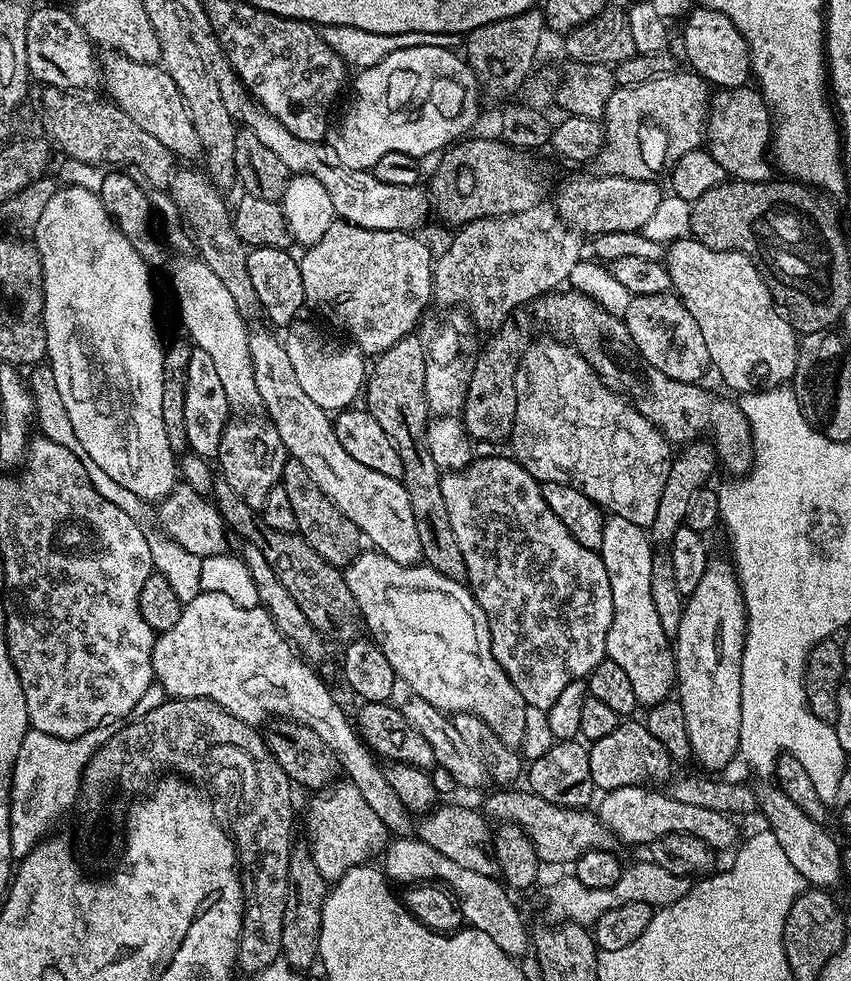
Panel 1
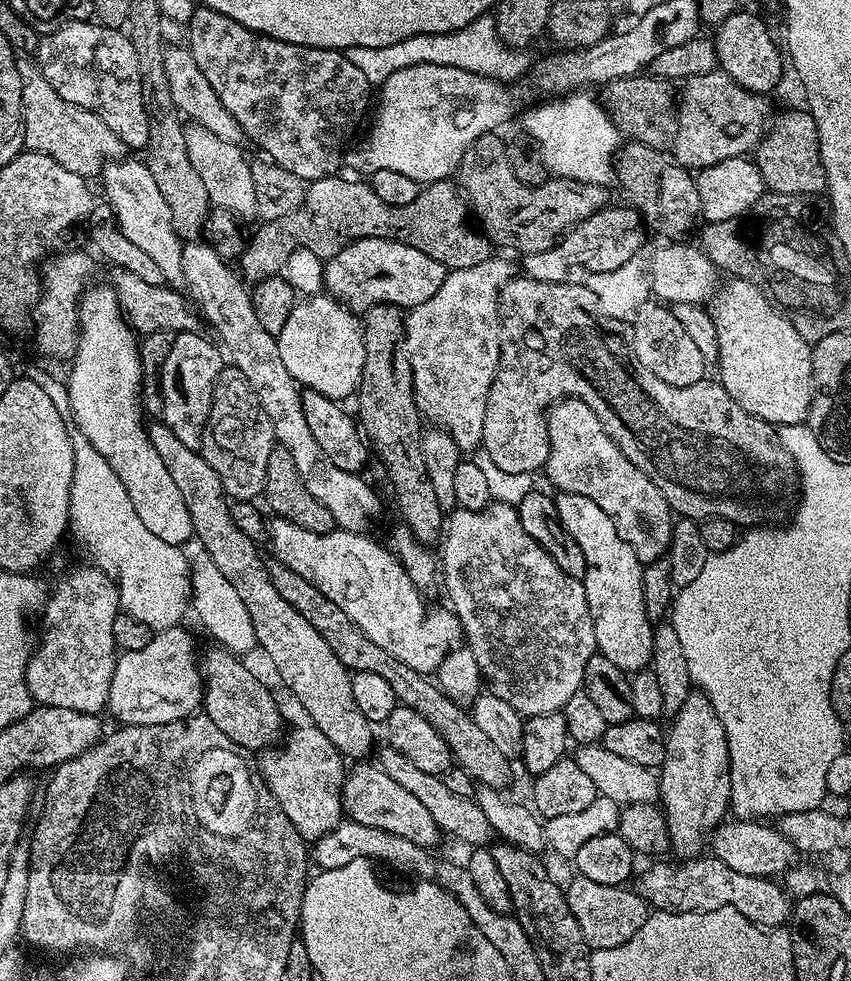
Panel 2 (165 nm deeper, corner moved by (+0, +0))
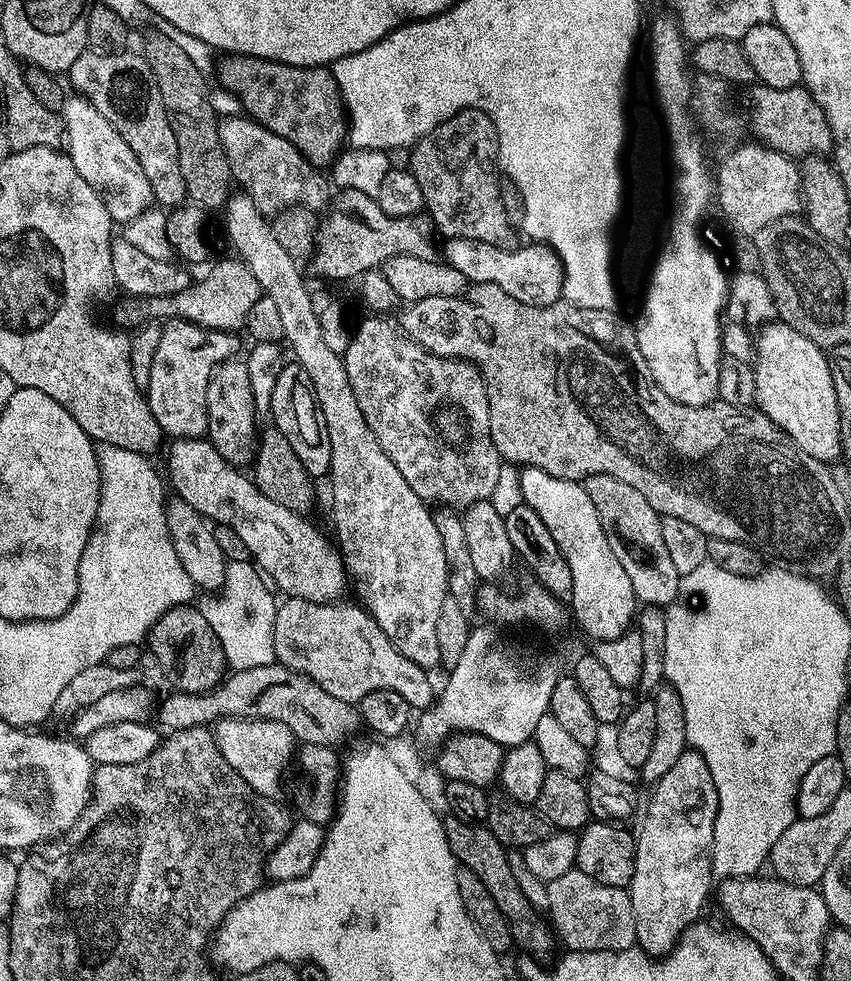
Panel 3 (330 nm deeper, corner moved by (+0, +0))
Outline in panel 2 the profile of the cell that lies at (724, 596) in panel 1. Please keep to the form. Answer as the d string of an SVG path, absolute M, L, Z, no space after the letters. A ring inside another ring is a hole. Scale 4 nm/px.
M693 690L686 698L686 702L682 702L682 710L678 710L671 717L672 729L669 727L666 732L666 754L664 755L664 763L658 769L660 778L660 798L659 803L662 805L664 813L664 822L668 825L668 843L671 851L677 852L681 861L693 859L705 851L706 845L709 843L710 837L721 823L729 815L730 805L732 802L732 787L730 786L730 750L726 742L726 730L722 730L722 718L718 718L718 714L714 710L714 706L710 702L710 698L706 698L704 693L699 690Z

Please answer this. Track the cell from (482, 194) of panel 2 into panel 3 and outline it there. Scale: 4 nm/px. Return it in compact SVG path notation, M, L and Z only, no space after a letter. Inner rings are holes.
M467 108L454 114L449 120L439 124L433 132L422 137L417 144L412 145L410 171L414 174L414 178L418 178L418 186L422 186L424 207L427 215L431 216L433 225L438 229L439 235L441 232L441 237L470 238L478 242L486 242L490 246L511 248L517 240L516 232L512 229L512 220L508 217L504 188L500 185L502 172L498 167L498 140L492 134L484 136L484 128L492 127L492 119L477 108Z

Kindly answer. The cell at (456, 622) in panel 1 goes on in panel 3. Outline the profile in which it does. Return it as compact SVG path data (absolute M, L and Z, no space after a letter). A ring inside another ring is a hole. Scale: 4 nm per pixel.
M176 438L171 443L168 448L168 476L166 472L171 491L173 488L179 499L194 506L196 514L213 525L230 526L230 530L242 538L257 569L277 589L280 587L285 597L297 596L319 604L336 602L343 597L340 595L350 584L344 560L331 543L328 545L312 529L301 513L286 510L286 506L278 506L278 502L266 498L266 494L258 490L255 479L251 475L243 476L239 467L224 460L207 438Z

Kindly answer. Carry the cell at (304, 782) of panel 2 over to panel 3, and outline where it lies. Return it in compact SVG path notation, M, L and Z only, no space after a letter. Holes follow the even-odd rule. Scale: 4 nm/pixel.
M226 716L215 721L214 735L222 758L230 762L237 774L261 798L276 798L280 792L280 779L284 776L284 767L291 756L293 759L298 748L298 741L292 731L282 722L261 720L251 716Z

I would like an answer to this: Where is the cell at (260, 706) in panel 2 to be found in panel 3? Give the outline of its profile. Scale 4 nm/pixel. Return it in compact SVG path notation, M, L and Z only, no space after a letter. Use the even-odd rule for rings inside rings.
M187 603L166 610L166 614L162 614L149 629L146 645L173 689L181 692L209 692L226 675L224 651L210 622L206 622L203 611L199 607L192 607L191 603Z

